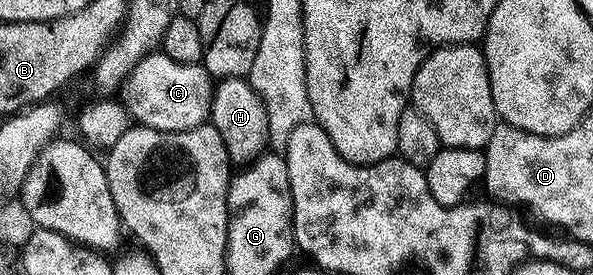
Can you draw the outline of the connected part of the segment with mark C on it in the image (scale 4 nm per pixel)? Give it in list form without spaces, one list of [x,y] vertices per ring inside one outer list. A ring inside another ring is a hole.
[[[161,52],[146,54],[121,87],[121,102],[138,125],[161,132],[181,132],[204,125],[211,117],[213,79],[202,65],[177,64]]]

